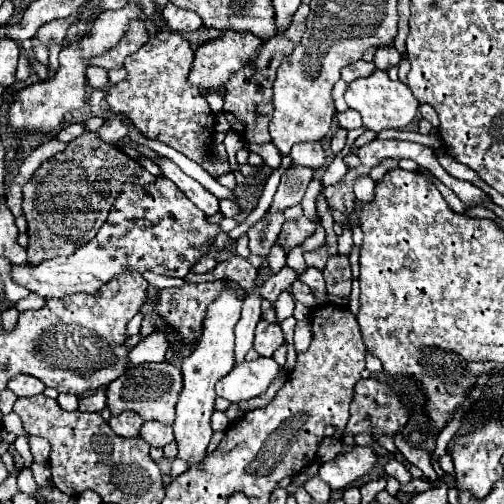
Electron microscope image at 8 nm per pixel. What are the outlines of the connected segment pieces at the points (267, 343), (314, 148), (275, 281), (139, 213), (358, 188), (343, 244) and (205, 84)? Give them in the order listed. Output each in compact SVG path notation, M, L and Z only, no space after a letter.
M260 320L256 326L256 338L254 338L254 350L260 356L272 356L276 348L284 344L284 332L278 324Z
M300 142L292 146L292 162L300 164L300 166L308 166L308 168L322 168L326 162L324 156L324 148L320 142Z
M284 266L278 274L270 276L270 278L264 282L264 286L262 286L262 296L264 296L270 304L276 304L278 296L280 296L284 290L290 288L290 284L294 282L294 278L296 278L294 270L290 270L288 266Z
M158 178L154 186L126 186L102 230L94 240L78 248L74 256L50 258L38 266L12 264L10 278L40 298L62 298L78 292L96 294L108 280L128 272L144 274L150 270L184 278L190 272L190 266L208 252L206 240L216 234L218 224L210 224L172 180Z
M360 178L354 184L354 194L356 194L358 202L370 204L372 202L372 194L374 194L374 180L372 178Z
M346 228L346 230L342 232L342 236L338 238L338 252L348 258L350 252L352 252L352 246L354 246L354 242L352 242L352 230Z
M226 32L220 40L202 44L194 54L190 82L202 90L220 88L234 70L240 70L258 54L260 46L262 40L254 38L250 32Z

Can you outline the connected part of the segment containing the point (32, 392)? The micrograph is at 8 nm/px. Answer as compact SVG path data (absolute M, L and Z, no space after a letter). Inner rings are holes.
M14 376L10 382L8 382L8 388L16 394L16 396L36 396L36 394L42 394L44 392L44 384L40 380L34 380L30 376Z

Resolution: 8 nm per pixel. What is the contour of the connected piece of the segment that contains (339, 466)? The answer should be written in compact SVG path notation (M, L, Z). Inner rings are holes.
M352 446L348 452L338 454L332 462L320 466L320 476L334 492L350 488L358 478L372 472L378 456L370 446Z

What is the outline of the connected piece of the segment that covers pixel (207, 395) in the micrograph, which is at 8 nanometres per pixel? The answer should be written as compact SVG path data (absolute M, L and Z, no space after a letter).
M226 286L226 290L220 292L220 296L206 308L202 336L194 346L194 350L190 352L190 356L186 356L180 366L184 388L176 404L174 436L178 444L178 458L188 460L190 464L202 462L202 458L206 456L206 446L214 434L210 426L210 416L214 414L214 402L216 402L214 386L234 368L234 326L240 320L240 310L242 310L242 296L234 288Z

